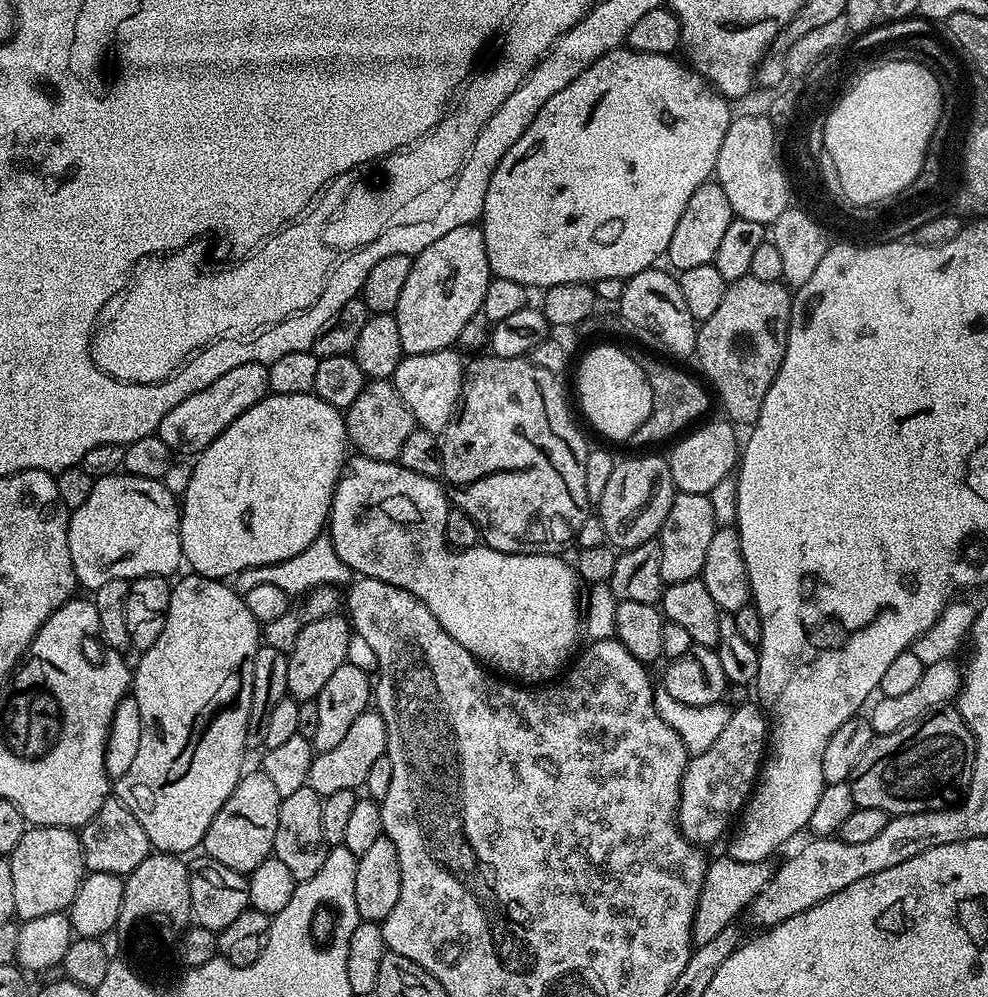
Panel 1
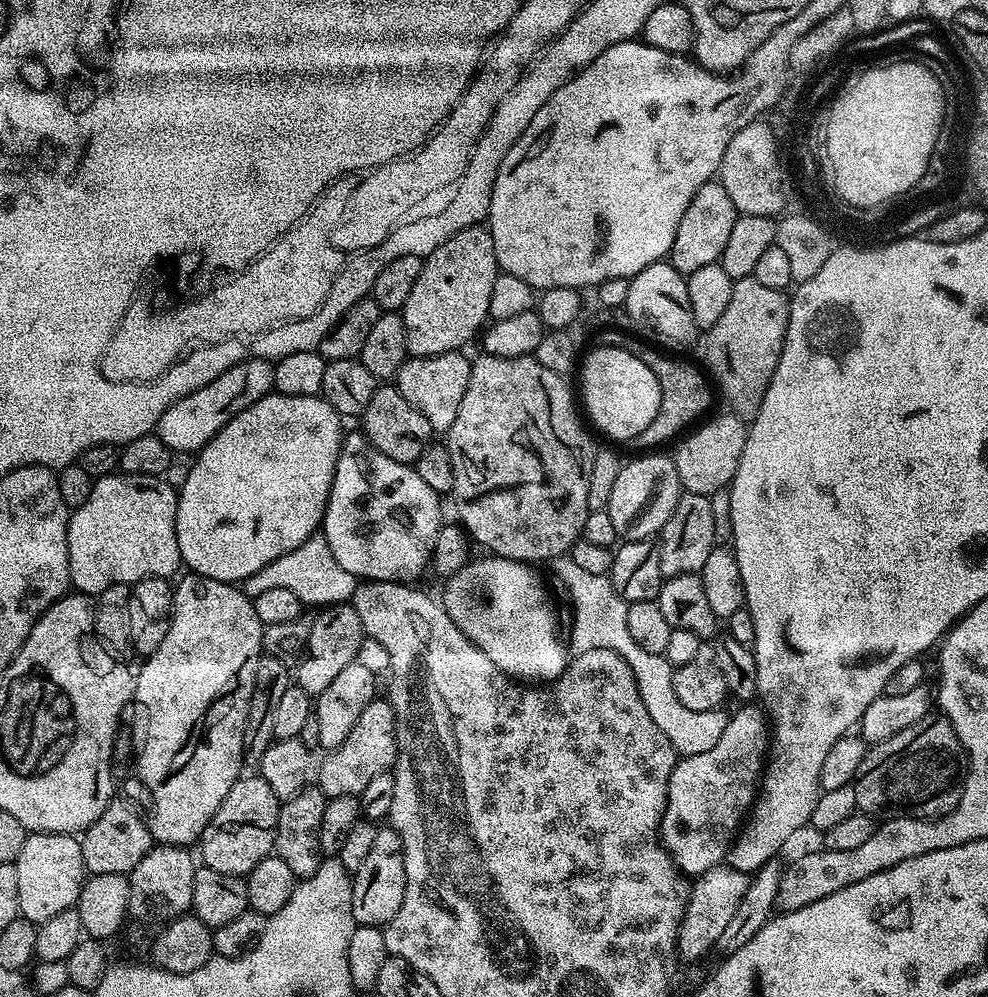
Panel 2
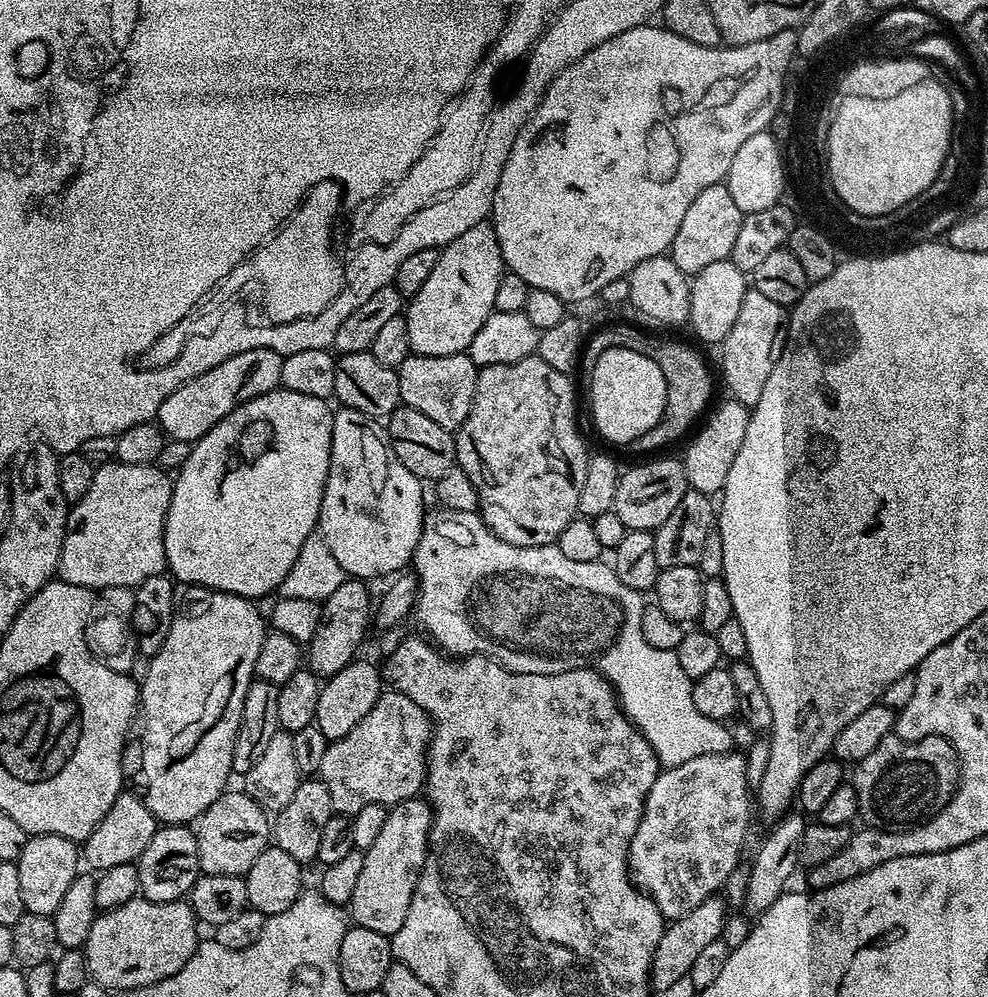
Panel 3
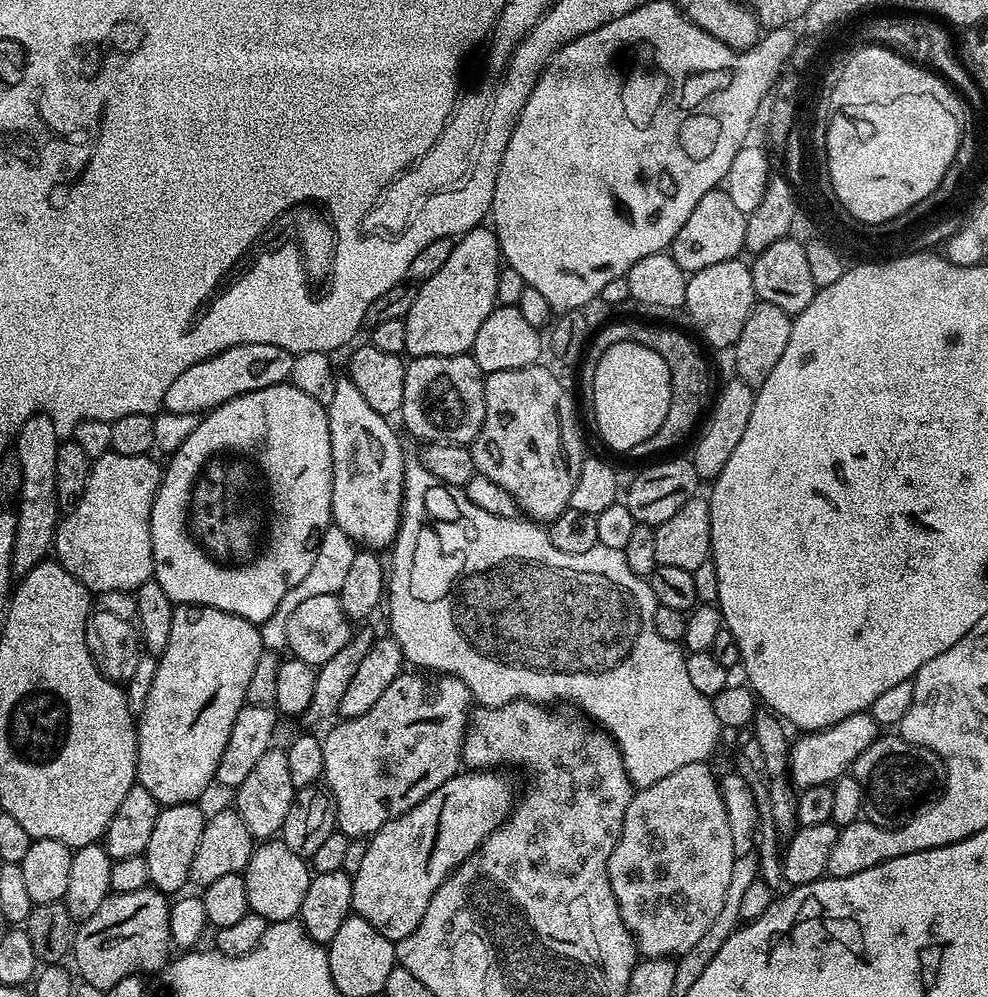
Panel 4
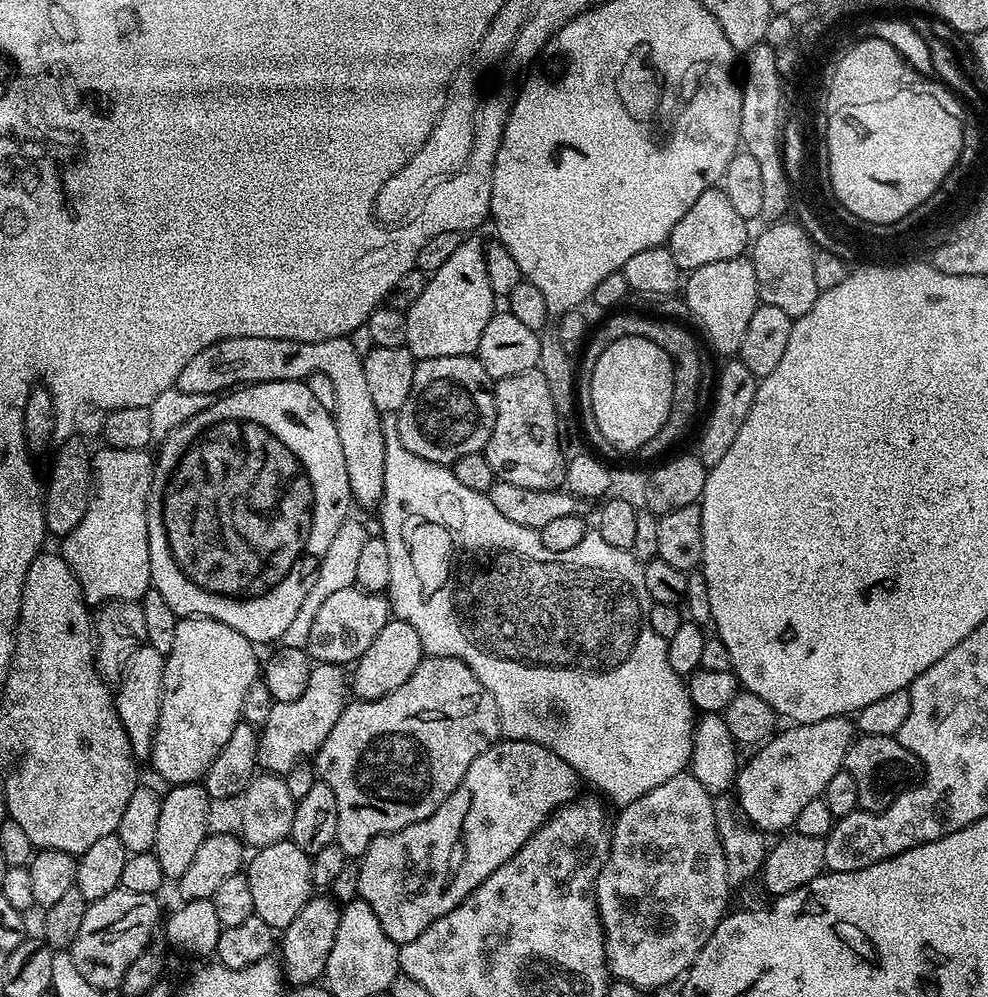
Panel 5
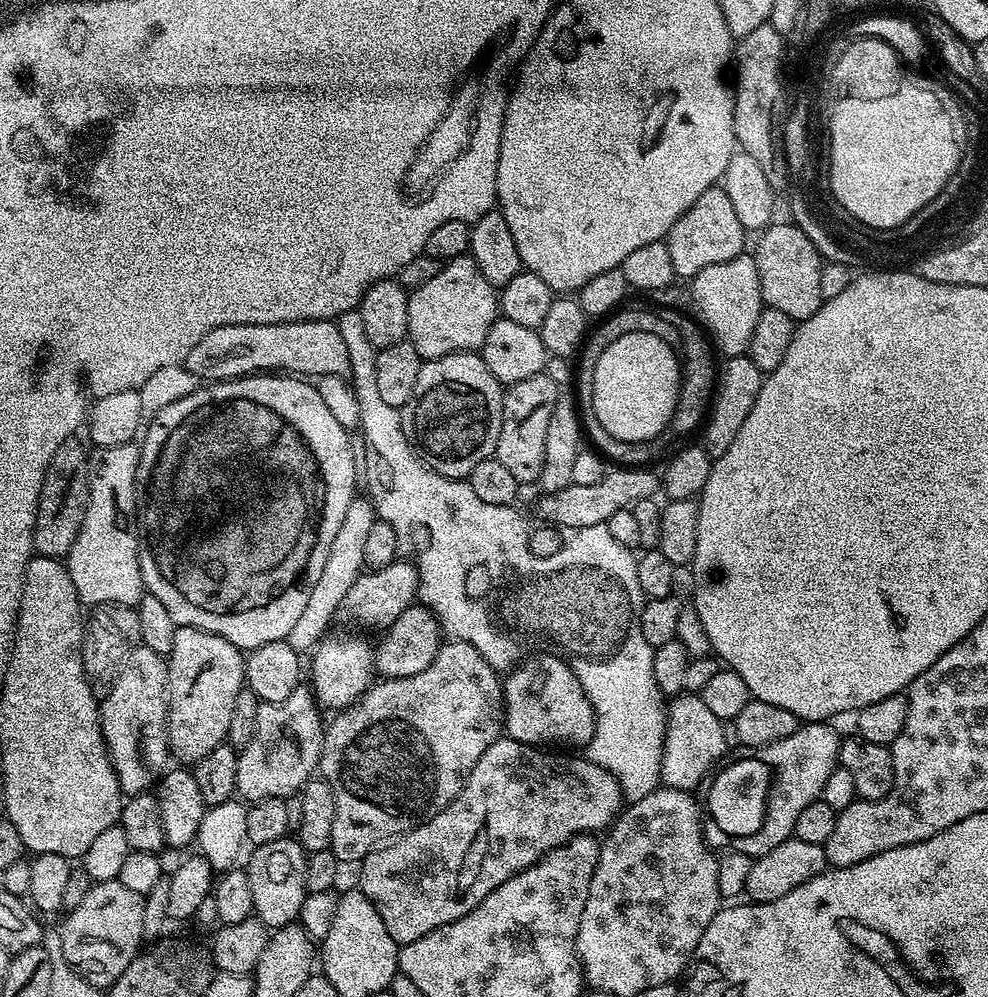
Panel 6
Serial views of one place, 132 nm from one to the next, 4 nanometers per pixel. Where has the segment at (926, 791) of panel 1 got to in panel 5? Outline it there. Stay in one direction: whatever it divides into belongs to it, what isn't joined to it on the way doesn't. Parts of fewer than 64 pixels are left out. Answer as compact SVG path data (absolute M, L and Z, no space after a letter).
M857 735L848 747L843 771L854 778L858 786L858 802L865 812L884 812L904 792L915 788L922 780L922 765L895 736Z

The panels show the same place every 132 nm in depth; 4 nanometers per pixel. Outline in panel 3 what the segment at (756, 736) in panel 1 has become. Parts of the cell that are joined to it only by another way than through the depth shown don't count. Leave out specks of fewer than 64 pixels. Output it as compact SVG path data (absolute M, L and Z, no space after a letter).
M733 750L690 758L690 762L682 762L682 766L663 769L654 786L650 786L638 830L634 830L634 838L630 842L628 875L632 877L632 883L656 903L665 921L682 918L696 906L702 906L706 898L717 895L728 881L729 874L741 863L740 851L744 848L744 835L748 832L748 811L751 808L753 811L754 804L747 782L750 764L738 752Z

